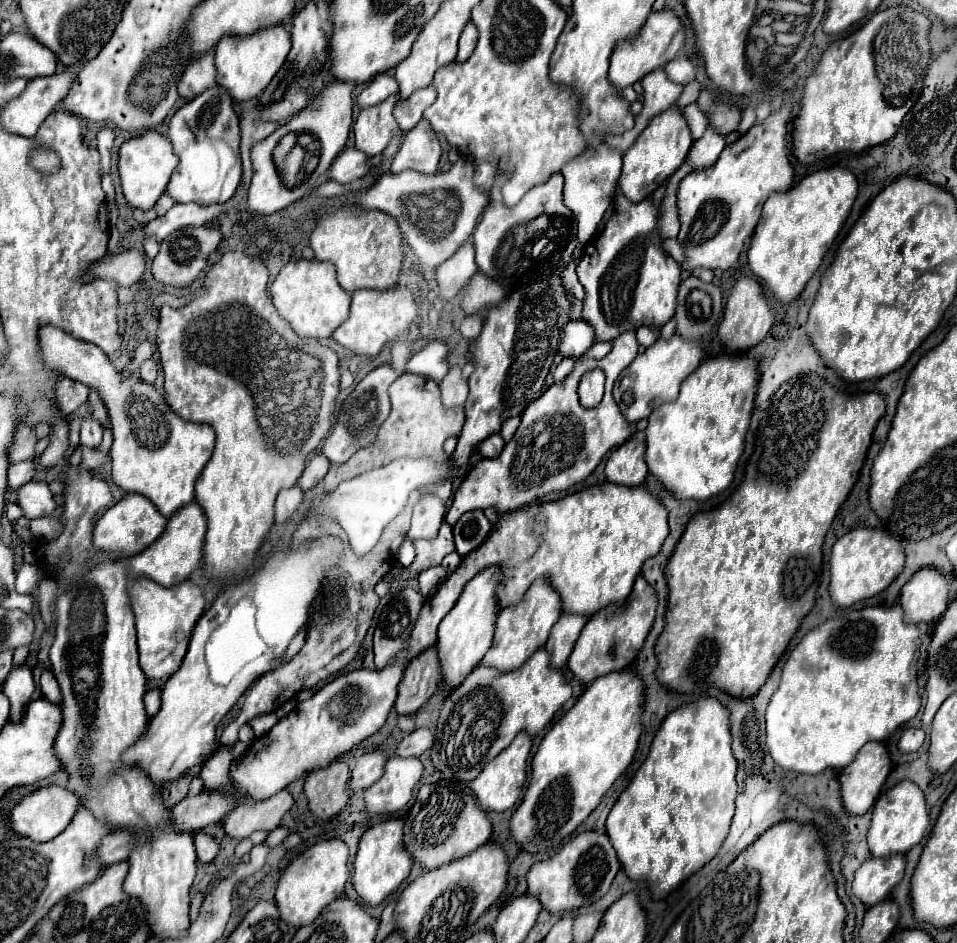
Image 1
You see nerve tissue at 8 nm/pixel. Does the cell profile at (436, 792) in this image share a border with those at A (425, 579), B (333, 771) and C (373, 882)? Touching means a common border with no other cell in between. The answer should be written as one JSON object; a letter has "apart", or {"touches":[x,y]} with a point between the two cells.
{"A":"apart","B":"apart","C":{"touches":[403,840]}}

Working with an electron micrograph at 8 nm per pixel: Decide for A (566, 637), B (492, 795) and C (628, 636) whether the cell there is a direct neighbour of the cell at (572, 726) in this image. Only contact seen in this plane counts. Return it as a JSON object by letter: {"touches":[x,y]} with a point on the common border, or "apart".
{"A":"apart","B":{"touches":[520,798]},"C":{"touches":[608,673]}}

